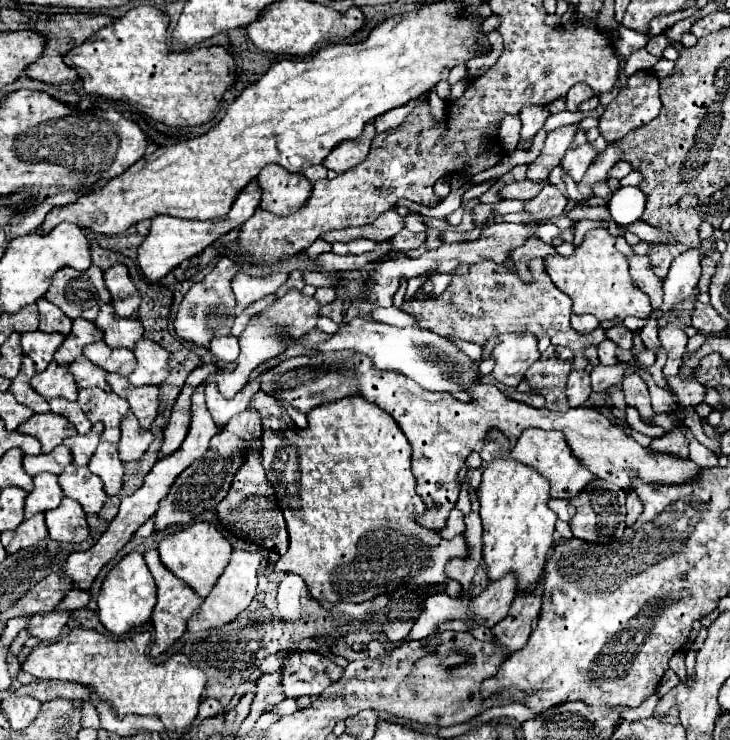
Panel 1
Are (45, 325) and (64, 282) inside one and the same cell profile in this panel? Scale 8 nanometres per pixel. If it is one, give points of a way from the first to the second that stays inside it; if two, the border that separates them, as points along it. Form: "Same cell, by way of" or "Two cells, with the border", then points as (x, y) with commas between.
Two cells, with the border (44, 297), (52, 302), (52, 304), (58, 306), (73, 321)

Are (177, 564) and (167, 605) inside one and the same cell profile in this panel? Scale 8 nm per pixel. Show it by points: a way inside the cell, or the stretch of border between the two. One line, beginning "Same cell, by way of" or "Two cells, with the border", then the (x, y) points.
Two cells, with the border (157, 548), (162, 564), (174, 576), (187, 582), (188, 586), (203, 599)

